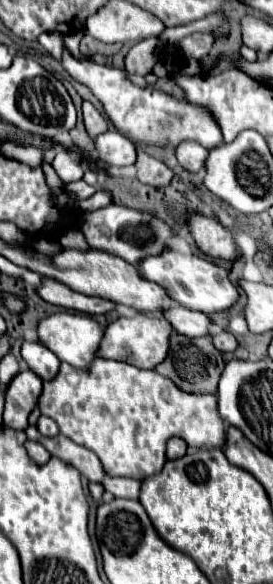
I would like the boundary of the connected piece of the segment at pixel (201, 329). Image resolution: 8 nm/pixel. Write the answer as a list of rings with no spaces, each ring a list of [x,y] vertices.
[[[167,305],[165,311],[161,311],[161,315],[171,323],[173,331],[185,335],[185,337],[199,337],[199,335],[207,335],[211,321],[205,313],[199,311],[191,311],[185,309],[181,305]]]

